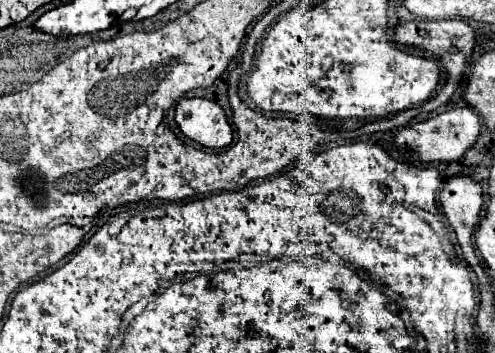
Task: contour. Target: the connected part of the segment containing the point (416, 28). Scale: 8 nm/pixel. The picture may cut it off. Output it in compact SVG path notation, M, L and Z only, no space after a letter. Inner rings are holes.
M414 19L414 21L408 21L408 23L400 23L396 27L396 41L404 43L404 45L422 47L422 49L434 53L442 61L448 77L458 77L458 75L464 75L468 65L470 65L470 57L472 57L474 47L476 47L476 33L466 21L456 21L456 19L446 19L446 21Z

